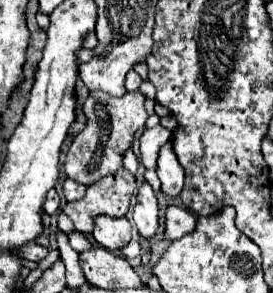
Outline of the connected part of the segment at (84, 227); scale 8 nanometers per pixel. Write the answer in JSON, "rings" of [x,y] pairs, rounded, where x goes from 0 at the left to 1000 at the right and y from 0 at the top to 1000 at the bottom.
{"rings":[[[443,573],[421,594],[399,594],[319,638],[311,676],[253,689],[231,724],[267,751],[275,778],[304,799],[341,792],[341,744],[355,730],[458,737],[473,683],[502,642],[495,601]]]}

